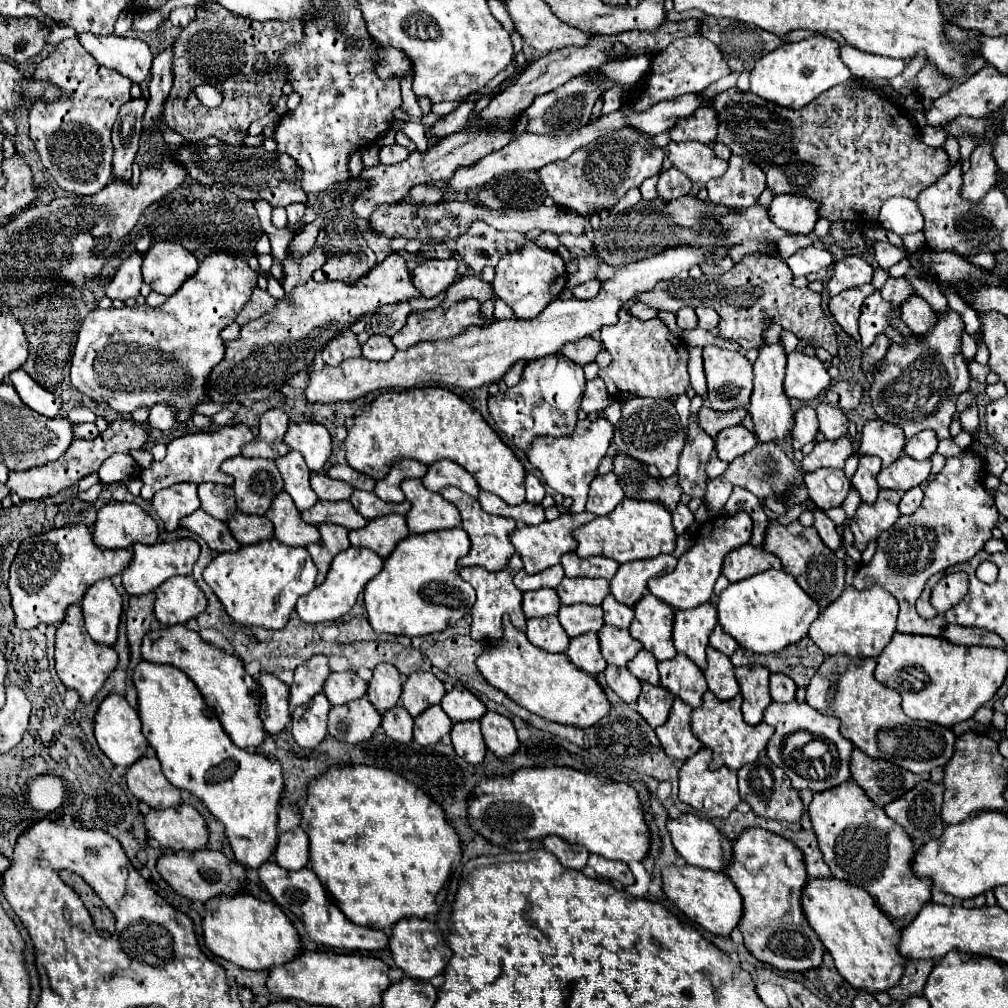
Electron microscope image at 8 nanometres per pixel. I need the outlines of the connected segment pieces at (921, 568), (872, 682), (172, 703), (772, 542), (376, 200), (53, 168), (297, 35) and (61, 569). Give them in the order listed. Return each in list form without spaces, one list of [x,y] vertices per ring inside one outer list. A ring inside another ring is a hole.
[[[964,449],[964,453],[958,457],[946,457],[944,469],[926,485],[920,509],[912,515],[902,515],[888,531],[884,531],[878,537],[878,549],[870,559],[870,563],[858,567],[854,575],[856,589],[880,585],[886,587],[898,599],[900,613],[896,631],[942,637],[954,645],[966,647],[982,645],[1006,649],[1006,643],[996,633],[970,627],[956,627],[946,623],[942,617],[922,619],[914,607],[926,581],[932,575],[948,569],[950,565],[972,559],[972,555],[976,555],[984,547],[984,543],[992,537],[992,529],[996,527],[1000,515],[994,507],[992,495],[984,487],[984,477],[986,477],[984,459],[972,453],[970,449]]]
[[[836,653],[826,657],[806,689],[806,703],[824,715],[840,719],[840,733],[872,759],[884,759],[912,773],[924,773],[948,763],[956,735],[940,725],[910,719],[900,707],[900,695],[874,679],[876,661]]]
[[[142,661],[134,669],[134,685],[138,691],[138,713],[142,721],[142,733],[154,747],[166,779],[174,787],[184,789],[202,799],[208,811],[224,823],[228,841],[238,863],[250,869],[258,869],[272,857],[278,843],[278,803],[284,791],[280,763],[236,747],[222,729],[214,711],[204,703],[198,687],[192,683],[188,675],[184,675],[184,671],[172,665],[156,665],[150,661]]]
[[[772,519],[768,525],[764,549],[768,553],[774,553],[782,561],[782,569],[796,577],[796,583],[800,583],[800,587],[810,595],[812,601],[818,603],[820,609],[826,609],[844,591],[846,563],[838,559],[832,549],[824,547],[814,527],[804,527],[798,521],[792,521],[790,525],[780,525],[776,519]]]
[[[472,127],[472,131],[460,131],[460,135],[448,135],[448,139],[442,139],[436,145],[430,145],[424,153],[420,151],[412,151],[408,155],[406,161],[398,163],[398,165],[376,165],[376,167],[368,167],[362,171],[362,175],[368,175],[368,179],[372,179],[372,191],[364,191],[364,195],[360,195],[360,199],[356,199],[354,205],[354,213],[358,217],[368,219],[368,215],[372,215],[372,211],[380,205],[380,203],[394,203],[394,201],[402,201],[404,195],[410,193],[412,187],[420,185],[420,183],[430,183],[430,181],[446,181],[454,175],[454,171],[458,167],[468,167],[478,163],[482,157],[490,155],[492,151],[508,145],[512,141],[512,135],[488,135],[488,131],[476,131],[476,127]]]
[[[74,37],[58,43],[56,49],[38,63],[32,77],[36,81],[54,83],[62,91],[58,101],[36,101],[30,107],[28,131],[42,165],[66,193],[92,195],[100,191],[112,179],[112,125],[118,109],[130,99],[132,81],[118,71],[100,67]]]
[[[204,3],[202,7],[198,7],[196,11],[196,19],[182,29],[182,33],[178,35],[178,39],[172,45],[172,71],[174,71],[174,85],[170,91],[170,97],[166,101],[164,107],[164,121],[172,131],[178,131],[182,137],[186,137],[190,143],[196,141],[204,141],[208,137],[216,137],[218,141],[226,143],[226,145],[242,145],[244,137],[248,135],[248,125],[260,117],[264,117],[266,113],[270,113],[278,99],[282,97],[282,85],[276,85],[276,79],[282,79],[282,83],[286,83],[284,73],[278,71],[262,71],[258,73],[254,69],[256,57],[264,55],[266,61],[276,65],[276,55],[280,53],[280,47],[288,47],[288,43],[296,43],[296,39],[302,39],[302,23],[298,19],[292,21],[252,21],[252,19],[240,19],[232,13],[228,13],[224,7],[220,7],[218,3]],[[226,39],[232,39],[234,43],[226,43]],[[202,83],[220,83],[222,89],[222,105],[216,109],[208,109],[204,105],[198,105],[194,109],[186,109],[184,101],[190,95],[190,91],[196,85]]]
[[[78,523],[52,529],[48,533],[28,537],[10,567],[10,595],[12,609],[16,613],[16,625],[20,629],[34,629],[40,623],[62,623],[66,609],[82,601],[86,589],[98,579],[110,579],[120,575],[132,561],[134,553],[128,549],[102,549],[94,543],[92,531]]]

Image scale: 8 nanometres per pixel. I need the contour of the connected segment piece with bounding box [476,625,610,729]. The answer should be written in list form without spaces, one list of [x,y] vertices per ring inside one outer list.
[[[514,625],[504,627],[500,641],[488,643],[488,649],[480,655],[480,659],[476,659],[476,665],[492,687],[500,689],[512,701],[548,721],[586,729],[596,725],[610,711],[610,703],[602,687],[592,675],[578,671],[578,667],[564,653],[552,655],[534,647],[526,633]]]

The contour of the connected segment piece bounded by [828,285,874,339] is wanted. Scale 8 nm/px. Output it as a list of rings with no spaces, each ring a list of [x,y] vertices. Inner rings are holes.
[[[862,285],[862,287],[852,287],[848,291],[842,291],[840,295],[832,297],[828,301],[828,309],[834,315],[836,323],[852,337],[858,339],[858,315],[860,307],[866,299],[866,295],[874,293],[872,285]]]

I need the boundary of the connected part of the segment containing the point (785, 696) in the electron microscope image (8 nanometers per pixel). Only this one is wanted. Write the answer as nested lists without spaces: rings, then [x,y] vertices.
[[[770,675],[770,695],[772,701],[790,703],[796,699],[796,685],[786,675]]]

